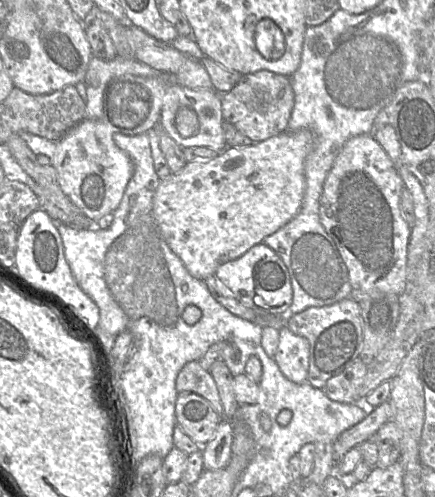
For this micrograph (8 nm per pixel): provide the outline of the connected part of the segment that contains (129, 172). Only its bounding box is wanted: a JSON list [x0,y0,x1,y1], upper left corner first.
[53,119,134,221]

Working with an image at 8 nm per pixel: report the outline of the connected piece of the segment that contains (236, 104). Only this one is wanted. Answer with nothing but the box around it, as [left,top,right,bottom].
[221,70,294,142]

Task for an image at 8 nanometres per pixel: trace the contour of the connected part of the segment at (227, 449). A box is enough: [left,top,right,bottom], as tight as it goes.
[200,420,233,470]

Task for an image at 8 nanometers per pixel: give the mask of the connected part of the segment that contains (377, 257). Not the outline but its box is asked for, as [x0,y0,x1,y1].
[319,134,411,303]

